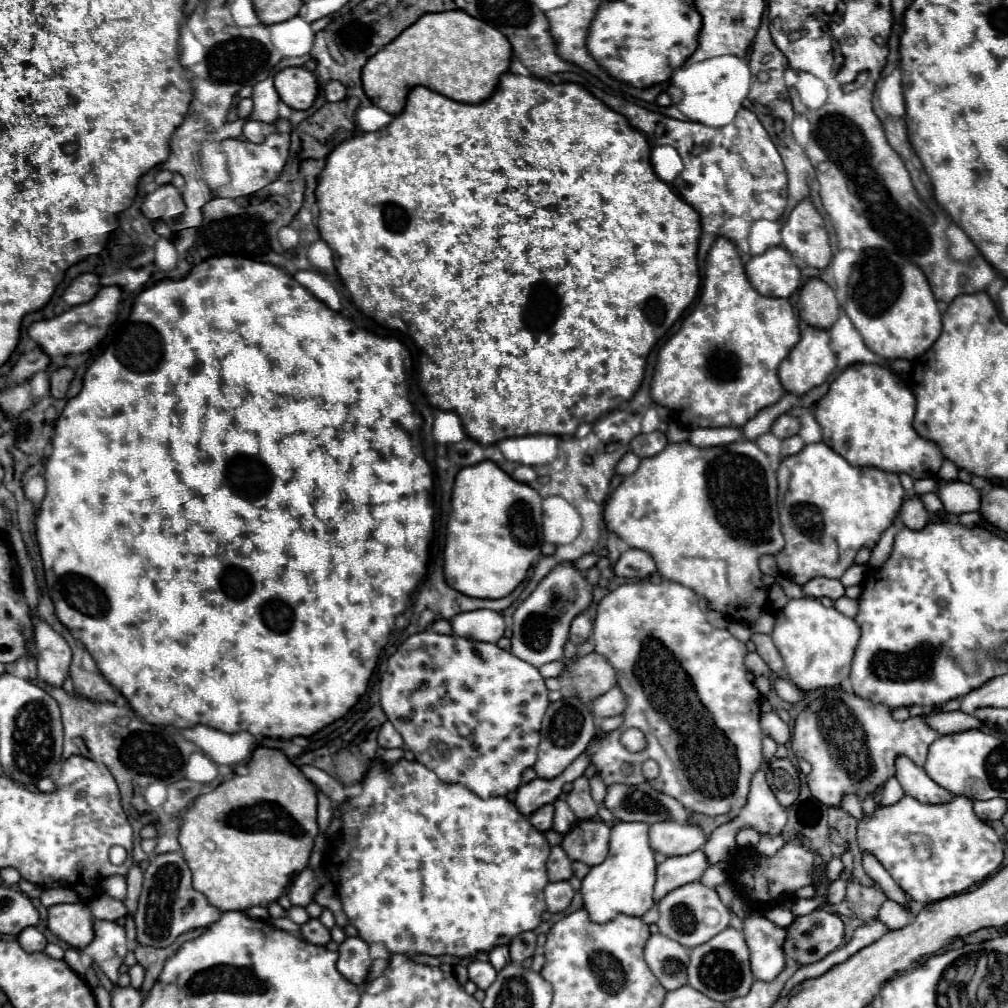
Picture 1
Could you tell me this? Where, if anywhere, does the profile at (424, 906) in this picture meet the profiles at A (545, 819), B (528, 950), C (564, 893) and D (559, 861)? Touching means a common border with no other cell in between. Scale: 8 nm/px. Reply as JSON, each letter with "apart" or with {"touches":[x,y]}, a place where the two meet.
{"A":{"touches":[534,826]},"B":{"touches":[519,934]},"C":{"touches":[544,896]},"D":{"touches":[545,865]}}

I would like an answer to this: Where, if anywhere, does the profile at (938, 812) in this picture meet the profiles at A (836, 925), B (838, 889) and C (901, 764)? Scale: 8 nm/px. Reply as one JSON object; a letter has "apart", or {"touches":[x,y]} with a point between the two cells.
{"A":"apart","B":"apart","C":{"touches":[926,803]}}

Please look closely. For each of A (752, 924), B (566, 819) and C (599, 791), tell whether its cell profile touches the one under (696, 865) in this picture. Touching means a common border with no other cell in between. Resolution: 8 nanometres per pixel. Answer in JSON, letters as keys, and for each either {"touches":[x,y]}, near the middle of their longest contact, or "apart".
{"A":"apart","B":"apart","C":"apart"}

